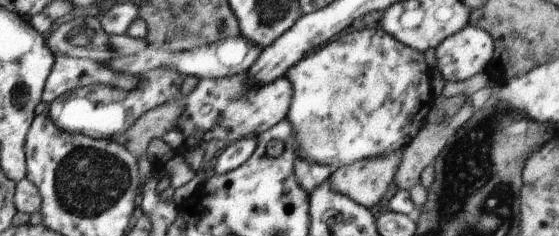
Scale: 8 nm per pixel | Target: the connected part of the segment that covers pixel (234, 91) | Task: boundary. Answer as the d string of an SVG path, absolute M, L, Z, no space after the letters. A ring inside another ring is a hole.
M248 71L216 77L199 79L195 88L186 95L184 113L178 125L161 138L162 143L174 151L174 155L184 156L188 150L202 147L213 139L232 144L241 138L258 136L283 121L290 107L292 87L286 78L276 79L268 85L252 85Z

